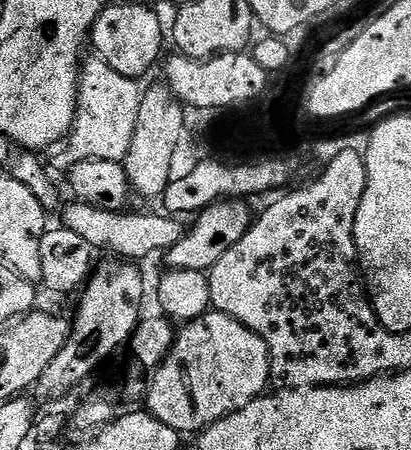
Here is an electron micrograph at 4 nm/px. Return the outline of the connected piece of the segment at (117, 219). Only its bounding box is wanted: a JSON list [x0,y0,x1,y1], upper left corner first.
[64,202,183,262]

